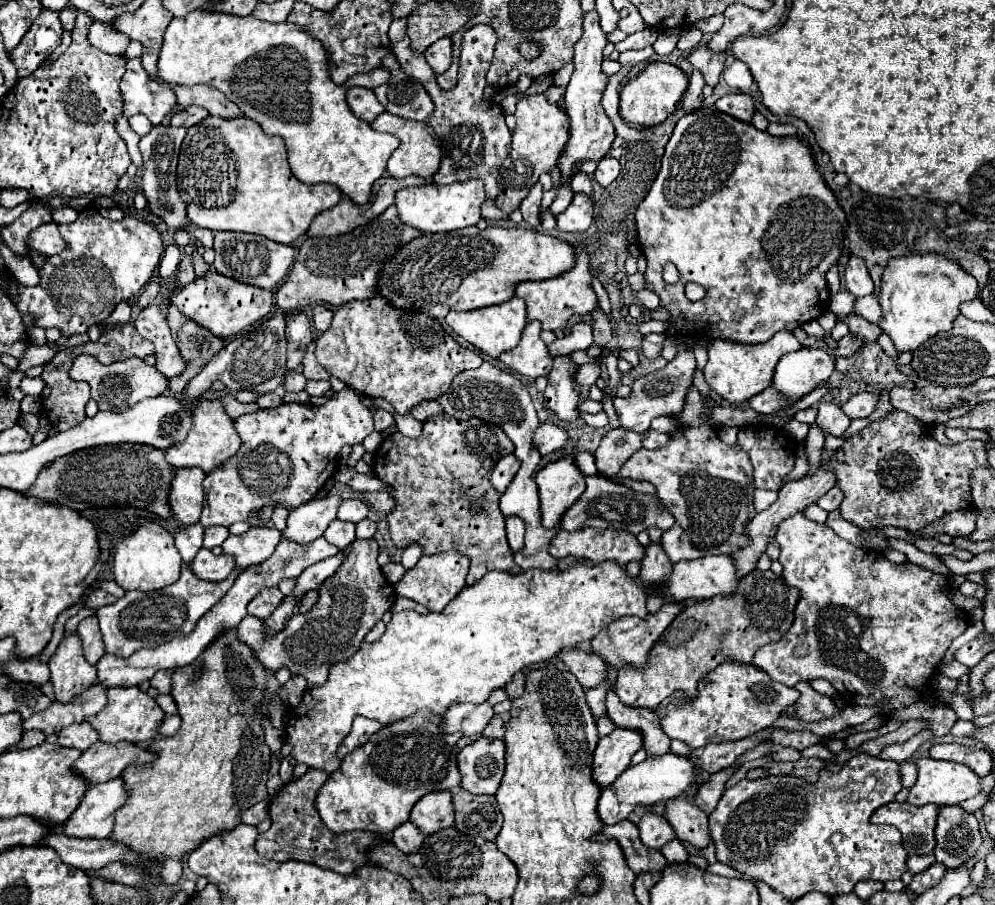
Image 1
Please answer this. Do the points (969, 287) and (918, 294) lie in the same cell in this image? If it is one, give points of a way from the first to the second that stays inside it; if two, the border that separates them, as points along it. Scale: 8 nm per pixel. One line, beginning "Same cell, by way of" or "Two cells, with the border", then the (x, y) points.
Same cell, by way of (927, 293)

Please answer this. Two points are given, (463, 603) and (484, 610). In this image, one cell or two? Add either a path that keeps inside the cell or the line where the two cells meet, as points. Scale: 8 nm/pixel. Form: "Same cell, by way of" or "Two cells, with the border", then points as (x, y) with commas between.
Same cell, by way of (473, 608)

